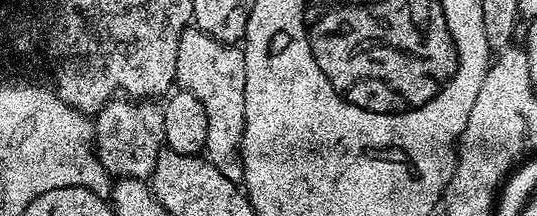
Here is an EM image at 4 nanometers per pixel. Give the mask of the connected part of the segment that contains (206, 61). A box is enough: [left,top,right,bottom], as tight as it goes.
[175,27,245,182]

